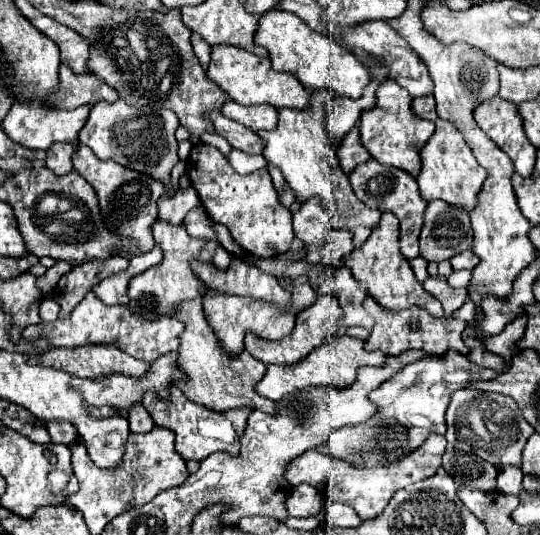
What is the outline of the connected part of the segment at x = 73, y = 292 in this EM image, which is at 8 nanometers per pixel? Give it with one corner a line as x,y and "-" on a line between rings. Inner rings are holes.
115,255
103,261
87,261
83,265
73,267
67,275
63,275
53,291
55,301
61,305
59,319
69,317
69,313
83,301
83,297
103,279
127,269
129,259

